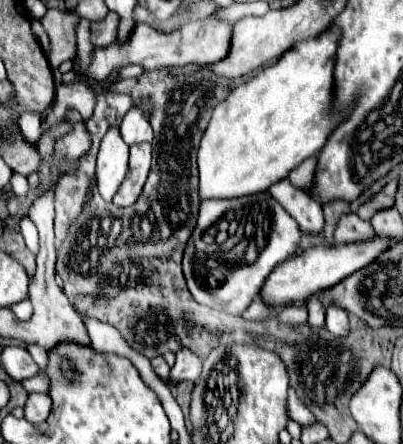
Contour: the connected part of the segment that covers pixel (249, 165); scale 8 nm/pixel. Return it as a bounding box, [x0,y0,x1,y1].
[197,27,343,201]

